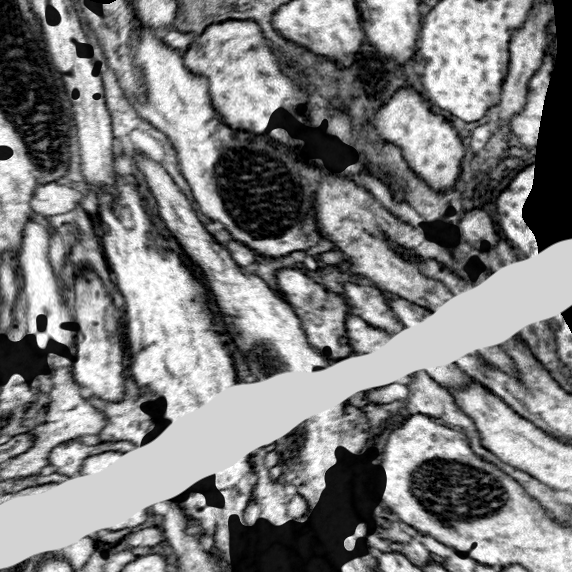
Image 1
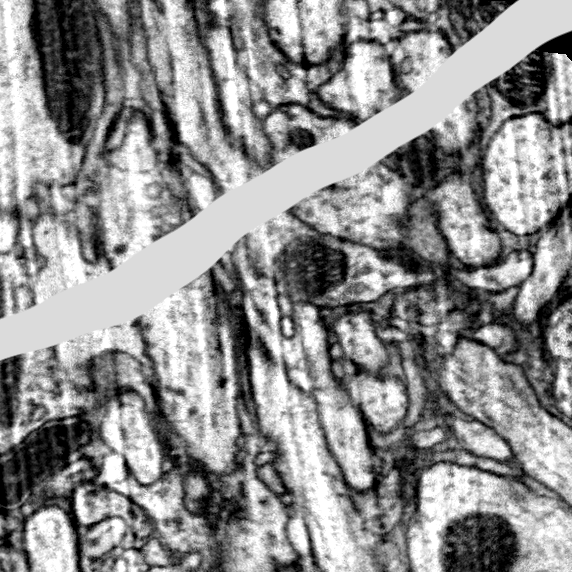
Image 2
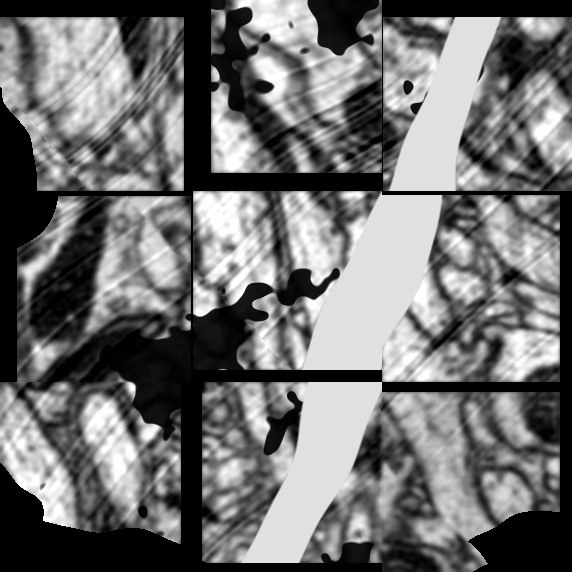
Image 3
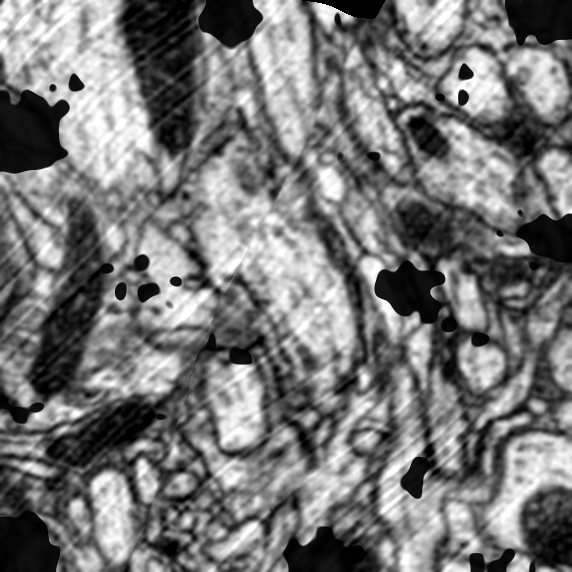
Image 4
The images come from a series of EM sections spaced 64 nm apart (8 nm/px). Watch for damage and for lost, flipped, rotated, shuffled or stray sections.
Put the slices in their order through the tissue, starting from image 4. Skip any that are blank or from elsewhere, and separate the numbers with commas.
4, 2, 3, 1

